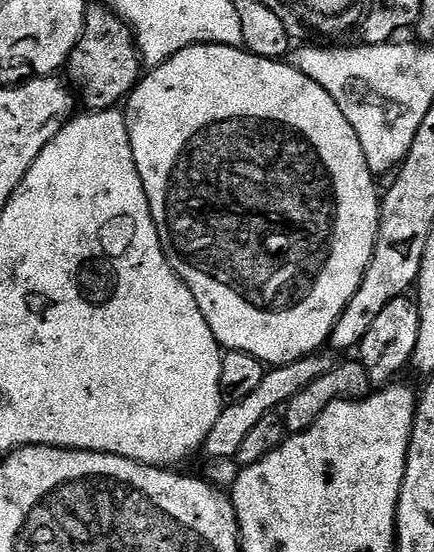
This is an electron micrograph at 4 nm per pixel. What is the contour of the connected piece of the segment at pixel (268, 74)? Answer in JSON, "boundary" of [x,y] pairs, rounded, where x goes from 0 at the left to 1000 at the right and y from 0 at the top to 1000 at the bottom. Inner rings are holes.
{"boundary":[[[447,82],[408,92],[408,100],[389,105],[380,116],[346,127],[302,163],[290,178],[290,190],[288,210],[297,237],[297,259],[306,274],[306,288],[316,295],[316,317],[325,317],[325,332],[334,339],[334,353],[343,361],[343,382],[353,389],[353,404],[362,411],[371,447],[380,455],[385,475],[399,484],[399,491],[431,514],[435,527],[445,527],[445,542],[454,542],[454,556],[463,556],[463,563],[472,571],[472,585],[482,585],[482,600],[491,600],[507,627],[523,636],[583,643],[615,665],[664,661],[677,654],[689,654],[696,647],[710,647],[714,639],[737,638],[760,620],[763,601],[772,598],[772,589],[786,578],[804,542],[813,542],[813,534],[823,534],[836,511],[836,495],[859,469],[859,455],[873,431],[873,375],[878,370],[876,344],[864,344],[866,322],[850,310],[850,295],[841,295],[841,274],[832,274],[832,259],[823,252],[813,230],[804,230],[804,216],[795,216],[795,208],[786,208],[786,194],[776,194],[776,187],[767,187],[767,172],[758,172],[758,165],[730,158],[730,150],[721,150],[721,143],[694,136],[694,129],[684,129],[668,114],[622,111],[567,92],[546,92],[539,82]]]}

